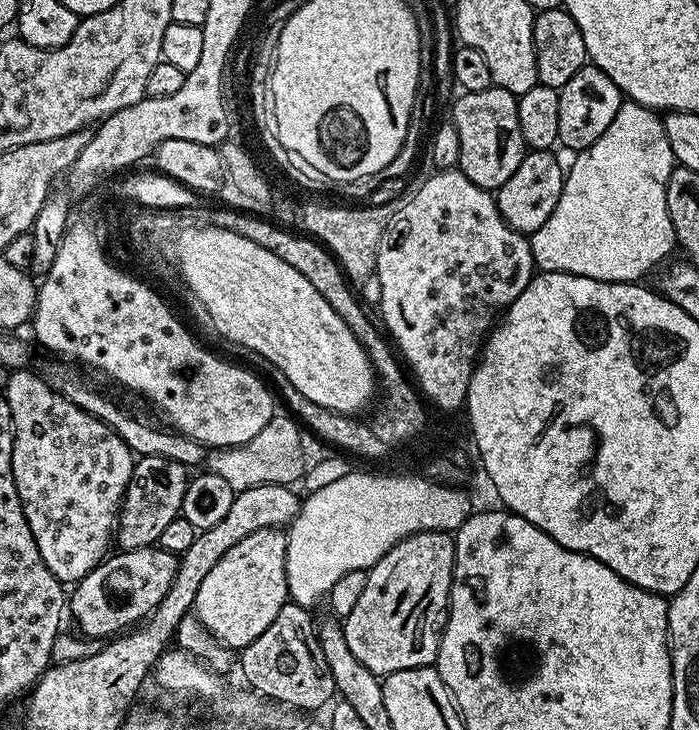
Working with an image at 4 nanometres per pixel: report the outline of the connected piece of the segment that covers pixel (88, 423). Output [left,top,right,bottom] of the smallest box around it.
[6,370,134,586]

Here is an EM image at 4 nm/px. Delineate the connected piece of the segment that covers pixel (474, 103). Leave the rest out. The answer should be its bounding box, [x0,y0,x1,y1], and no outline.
[450,86,526,188]

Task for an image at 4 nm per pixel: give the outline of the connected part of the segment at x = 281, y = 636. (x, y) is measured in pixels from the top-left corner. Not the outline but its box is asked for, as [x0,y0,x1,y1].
[238,604,337,710]

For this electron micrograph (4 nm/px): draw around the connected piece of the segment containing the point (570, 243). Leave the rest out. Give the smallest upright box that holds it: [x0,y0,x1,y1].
[531,99,678,284]

